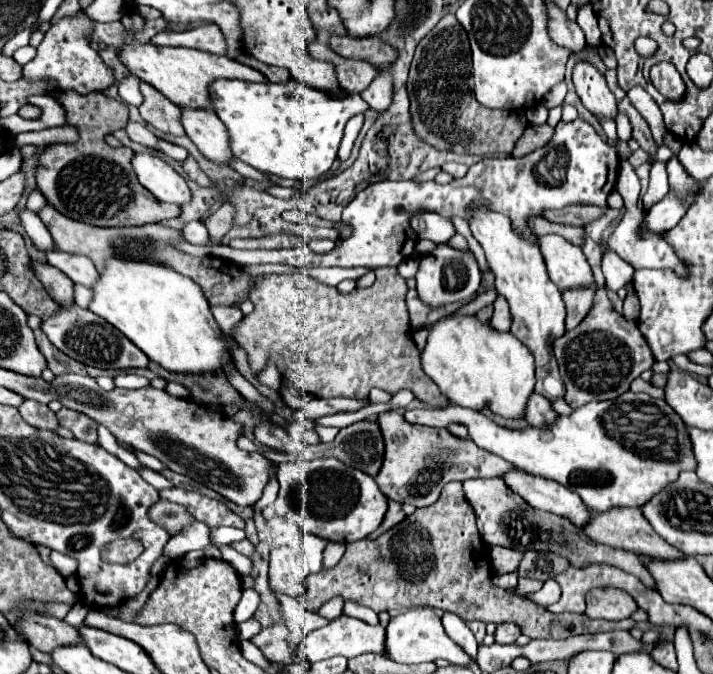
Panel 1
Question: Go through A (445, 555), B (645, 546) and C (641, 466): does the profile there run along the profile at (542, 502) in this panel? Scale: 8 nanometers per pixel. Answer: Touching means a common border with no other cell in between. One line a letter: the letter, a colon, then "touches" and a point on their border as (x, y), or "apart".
A: apart
B: touches (589, 519)
C: touches (555, 481)

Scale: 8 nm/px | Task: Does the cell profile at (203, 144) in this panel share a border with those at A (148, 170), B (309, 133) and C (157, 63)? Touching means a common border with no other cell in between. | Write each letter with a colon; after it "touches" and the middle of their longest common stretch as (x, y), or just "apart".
A: apart
B: touches (226, 130)
C: touches (196, 108)

